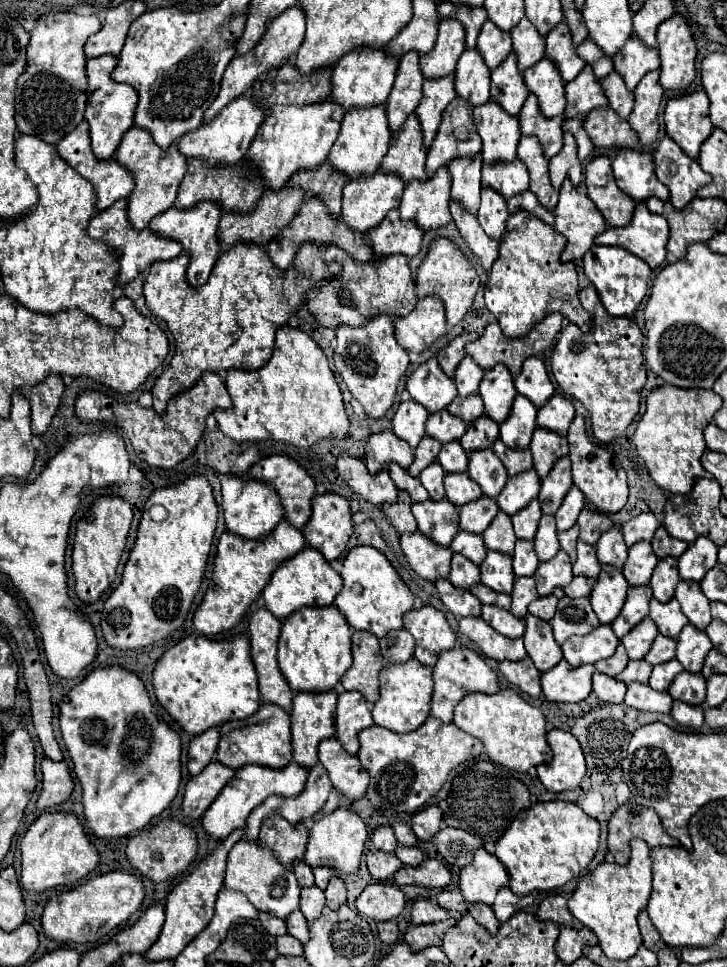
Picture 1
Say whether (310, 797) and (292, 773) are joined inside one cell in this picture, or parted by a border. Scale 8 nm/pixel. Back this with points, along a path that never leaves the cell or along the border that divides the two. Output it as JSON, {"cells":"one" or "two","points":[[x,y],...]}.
{"cells":"two","points":[[246,827],[249,814],[269,796],[276,794],[291,797],[300,794],[303,788],[305,788],[310,769]]}

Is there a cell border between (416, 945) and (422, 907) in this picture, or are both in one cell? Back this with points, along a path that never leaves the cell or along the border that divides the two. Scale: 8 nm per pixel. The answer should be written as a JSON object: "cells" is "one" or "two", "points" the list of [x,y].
{"cells":"two","points":[[410,925],[420,926],[421,924],[430,924],[431,922],[445,920],[445,918],[451,916]]}

